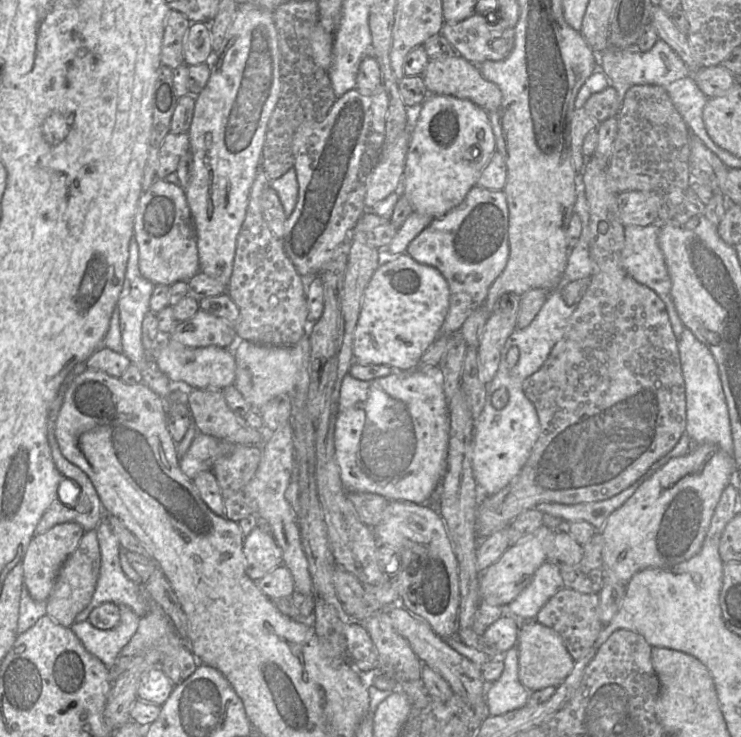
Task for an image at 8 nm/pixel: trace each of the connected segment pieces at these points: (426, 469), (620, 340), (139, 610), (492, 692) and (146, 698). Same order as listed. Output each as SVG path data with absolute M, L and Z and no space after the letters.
M438 366L422 370L395 371L388 376L368 381L358 380L349 374L343 379L339 398L339 413L335 425L334 445L341 482L347 492L374 493L385 497L388 501L427 504L447 470L449 435L450 418L448 402L444 394L443 373Z
M593 156L587 158L580 175L580 188L585 193L590 208L590 257L593 263L593 275L590 285L571 315L562 337L553 346L541 368L523 382L524 394L533 403L538 415L540 424L539 436L519 475L499 493L481 498L475 518L475 531L478 542L499 530L507 528L522 512L535 509L541 503L575 505L602 501L619 494L641 478L655 462L668 454L686 432L686 393L680 363L679 340L672 330L666 306L652 289L634 280L623 267L621 256L625 246L625 227L619 218L618 193L614 191L608 180L607 168L599 165L597 158Z
M103 519L96 528L96 532L100 550L100 571L98 581L90 603L76 616L74 622L79 623L87 620L92 610L106 602L111 602L118 606L127 606L131 608L135 614L143 616L156 606L142 588L141 582L134 582L128 579L124 574L120 566L120 554L123 550L121 549L118 539L113 534L108 520Z
M512 648L502 656L504 669L500 677L488 683L486 704L489 716L508 713L527 705L530 693L519 681L518 649Z
M160 667L149 669L140 679L137 698L145 703L163 705L170 696L174 684Z

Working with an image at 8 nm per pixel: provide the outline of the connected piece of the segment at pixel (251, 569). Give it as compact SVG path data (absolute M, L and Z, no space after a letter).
M255 527L243 542L246 575L256 582L283 564L282 551L267 529Z

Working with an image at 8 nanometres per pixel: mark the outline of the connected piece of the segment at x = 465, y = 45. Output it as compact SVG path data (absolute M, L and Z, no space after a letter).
M475 8L475 13L465 20L456 24L445 23L441 34L453 46L456 54L480 66L484 61L497 61L507 57L492 49L495 39L504 37L507 41L507 54L514 47L515 29L507 27L500 14L498 18L498 25L493 25L490 23L492 21L478 14Z

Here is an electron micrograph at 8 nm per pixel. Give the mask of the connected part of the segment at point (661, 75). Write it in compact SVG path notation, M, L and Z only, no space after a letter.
M658 39L655 45L645 53L636 48L608 48L598 54L598 70L602 71L610 86L619 92L626 92L635 85L657 85L666 88L671 83L691 75L683 60L663 40Z

